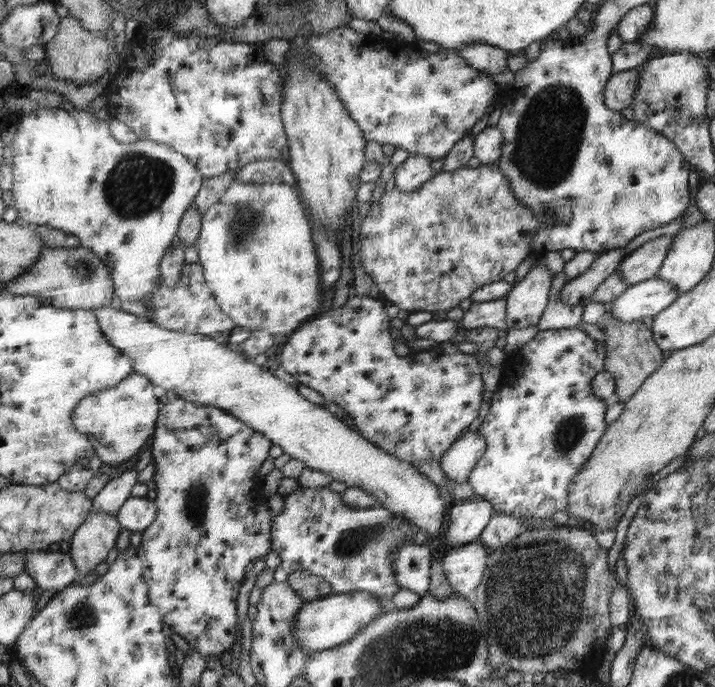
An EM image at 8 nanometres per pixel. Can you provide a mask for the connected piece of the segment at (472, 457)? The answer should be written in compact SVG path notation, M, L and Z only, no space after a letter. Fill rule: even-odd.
M469 430L440 458L442 471L446 473L450 481L455 482L461 488L462 484L468 482L468 475L482 458L485 450L486 441L482 433Z

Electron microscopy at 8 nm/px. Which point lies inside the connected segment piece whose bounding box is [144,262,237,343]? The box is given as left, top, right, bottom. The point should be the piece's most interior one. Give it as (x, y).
(189, 306)

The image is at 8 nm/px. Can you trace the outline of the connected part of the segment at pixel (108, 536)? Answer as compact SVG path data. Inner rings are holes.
M104 512L88 515L86 523L69 541L70 556L77 569L86 574L94 573L95 567L105 562L110 550L114 549L120 530L117 515Z

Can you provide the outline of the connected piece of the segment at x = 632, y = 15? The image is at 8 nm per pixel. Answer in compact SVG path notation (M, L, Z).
M652 4L636 6L623 16L616 27L616 32L624 43L635 42L640 40L640 36L651 30L654 20L655 9Z

